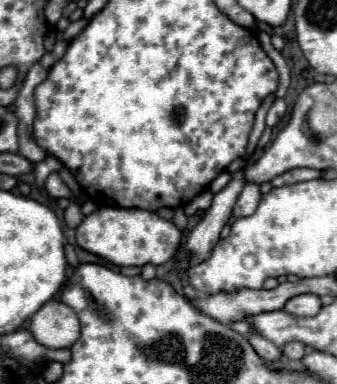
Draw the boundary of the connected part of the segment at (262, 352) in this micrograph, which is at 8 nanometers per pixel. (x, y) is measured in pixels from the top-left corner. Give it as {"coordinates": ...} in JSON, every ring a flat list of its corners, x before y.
{"coordinates":[[250,332,250,334,248,334,248,342,250,342,252,348,256,350,256,354,258,354,260,358,264,358,264,360,276,362,276,360,280,360,280,356,282,356,282,350,280,350,280,348,276,348,270,340,262,338,262,336,256,334,256,332]]}

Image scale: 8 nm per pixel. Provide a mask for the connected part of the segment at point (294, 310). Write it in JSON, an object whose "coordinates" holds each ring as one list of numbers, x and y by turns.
{"coordinates":[[300,294,300,296,294,296,286,302,284,310,292,316,298,316,298,318,308,318,308,316,316,316,320,312,320,298,314,296,314,294]]}

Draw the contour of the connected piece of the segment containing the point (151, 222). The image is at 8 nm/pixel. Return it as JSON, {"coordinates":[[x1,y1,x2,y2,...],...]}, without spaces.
{"coordinates":[[98,208,76,228,76,242,84,250,106,258,116,266,160,266,174,256,180,238,182,232,172,220,164,220,156,212,140,208]]}

